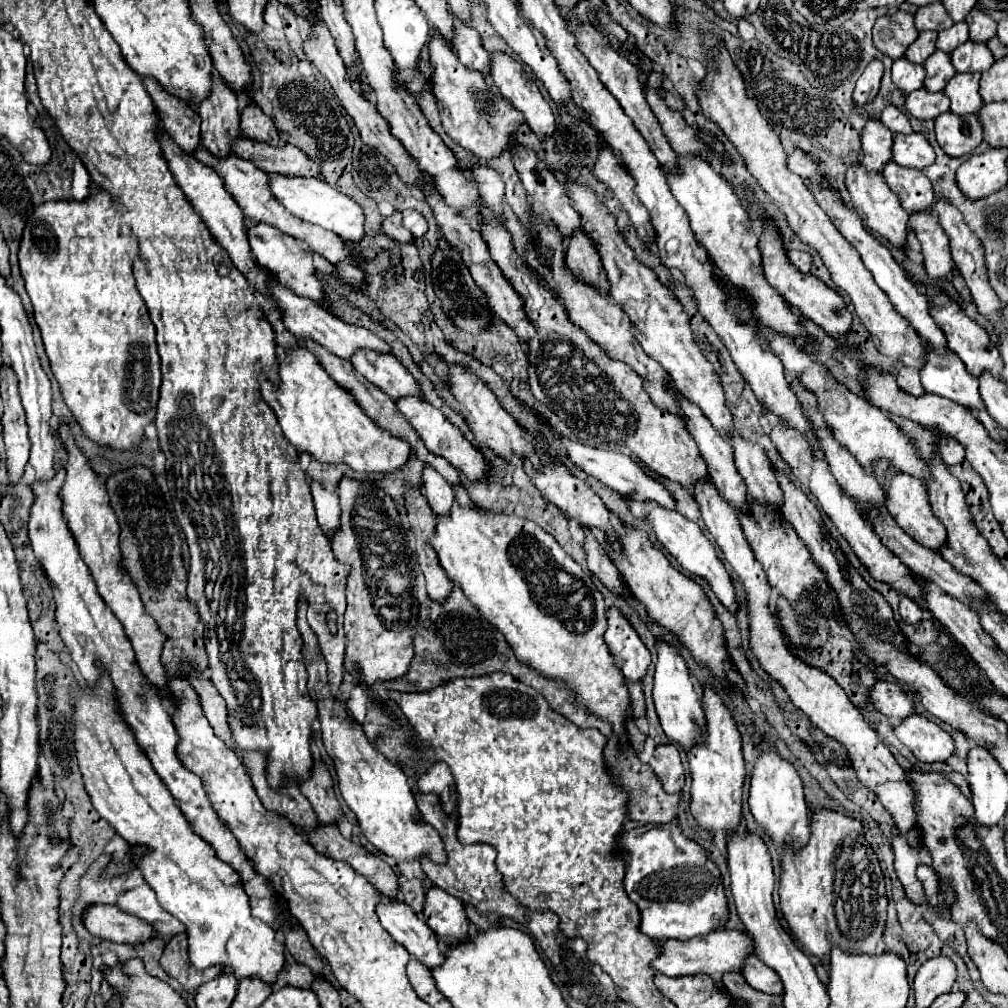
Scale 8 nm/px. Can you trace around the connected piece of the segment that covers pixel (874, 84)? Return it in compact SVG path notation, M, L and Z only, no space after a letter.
M872 59L868 63L868 67L864 69L864 73L860 75L860 79L856 83L856 89L854 89L854 101L858 105L864 105L864 103L868 103L868 101L872 101L876 97L882 73L884 73L882 61L880 59Z

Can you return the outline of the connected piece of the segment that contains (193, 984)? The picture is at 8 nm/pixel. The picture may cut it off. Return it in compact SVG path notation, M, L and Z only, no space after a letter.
M186 933L176 935L174 939L168 941L164 955L160 959L160 965L164 967L164 971L174 977L184 989L194 991L204 979L204 971L196 971L194 965L188 959L188 937Z

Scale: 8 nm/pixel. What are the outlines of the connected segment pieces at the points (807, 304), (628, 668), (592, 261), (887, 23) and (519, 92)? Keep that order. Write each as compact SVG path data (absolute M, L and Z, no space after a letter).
M766 223L758 247L762 249L762 259L766 261L766 279L770 281L770 285L774 285L782 295L786 295L786 301L790 301L790 305L798 309L804 319L814 321L830 337L834 339L846 337L852 325L852 313L846 309L844 297L826 287L818 277L810 273L798 273L798 269L790 269L790 261L786 261L786 251L782 249L782 245L778 245L778 231L772 227L772 223Z
M610 607L606 617L608 617L608 629L604 639L614 655L616 665L620 667L622 675L628 681L640 681L650 665L650 651L640 641L638 633L630 625L630 621L622 615L620 609Z
M574 229L574 233L568 237L566 265L576 277L590 281L590 285L602 289L602 293L608 293L610 285L606 285L606 277L602 277L600 257L582 229Z
M896 11L876 19L874 45L892 59L900 59L916 37L918 29L914 27L914 17L910 13Z
M492 53L492 69L490 69L490 75L492 75L496 87L500 89L500 93L524 115L530 131L536 133L540 141L544 141L546 137L554 135L554 131L556 131L556 115L552 111L552 105L540 95L538 85L528 77L528 73L524 71L524 67L520 63L516 63L506 53Z

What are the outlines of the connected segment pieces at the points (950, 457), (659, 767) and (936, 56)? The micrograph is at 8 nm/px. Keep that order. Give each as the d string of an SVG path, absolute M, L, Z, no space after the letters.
M942 437L940 439L940 453L942 453L942 459L946 461L946 465L956 465L964 459L962 443L952 439L952 437Z
M658 745L652 759L650 767L654 769L656 777L660 779L662 787L666 793L680 793L684 787L684 767L680 753L676 745Z
M934 51L924 61L924 69L926 69L924 87L930 91L942 91L946 83L956 75L956 69L950 61L950 53L942 53L942 51Z

